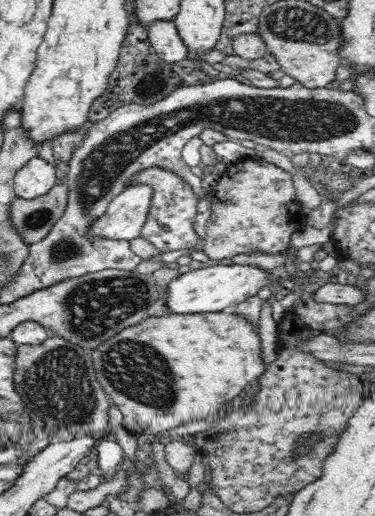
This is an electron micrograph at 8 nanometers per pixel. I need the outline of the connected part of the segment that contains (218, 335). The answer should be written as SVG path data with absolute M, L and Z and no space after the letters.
M228 311L195 315L169 312L163 316L147 316L141 322L123 328L109 340L91 348L89 354L99 385L123 415L124 428L135 437L147 434L151 440L154 435L191 420L215 417L224 403L235 398L247 384L251 384L265 372L265 364L261 360L261 344L255 327L245 317L229 314Z

